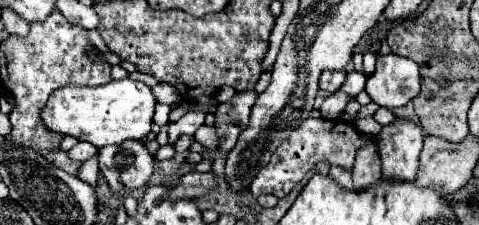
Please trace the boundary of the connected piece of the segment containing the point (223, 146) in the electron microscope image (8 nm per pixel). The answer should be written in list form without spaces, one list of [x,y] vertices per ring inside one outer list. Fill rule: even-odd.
[[[245,91],[233,95],[231,101],[221,103],[215,113],[215,125],[217,125],[217,135],[219,135],[219,149],[221,151],[231,151],[239,133],[247,127],[249,123],[249,113],[255,103],[257,93],[255,91]]]

